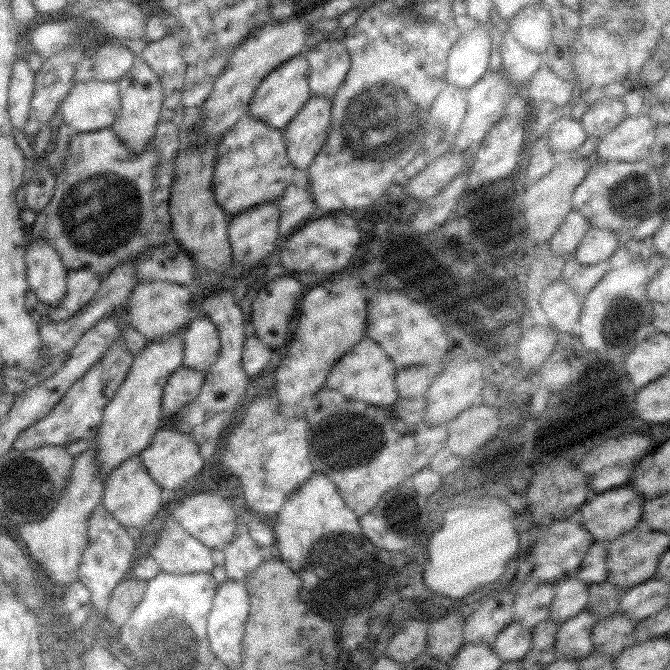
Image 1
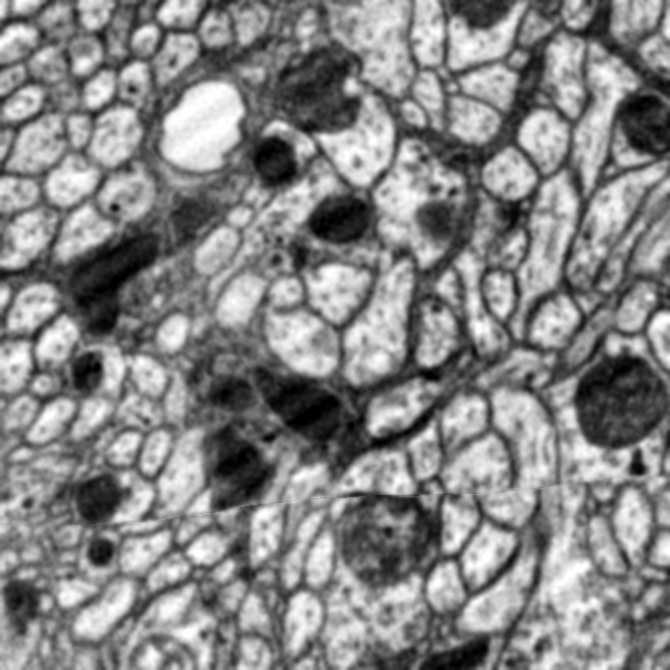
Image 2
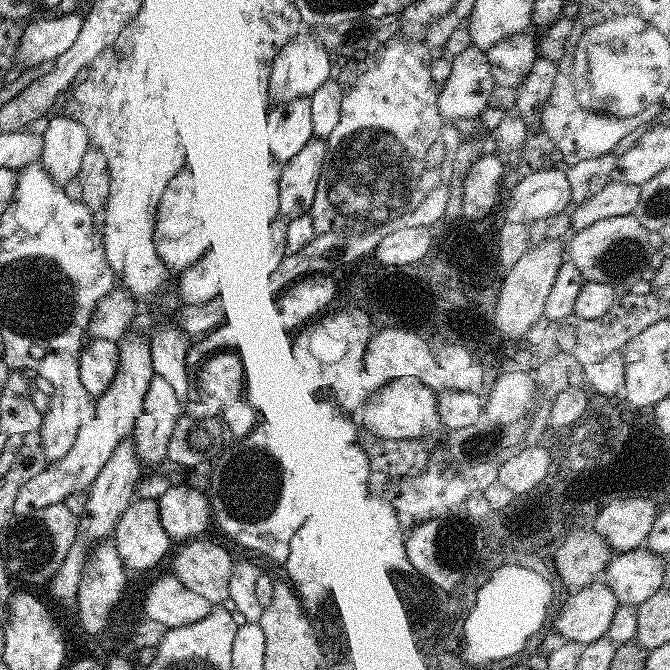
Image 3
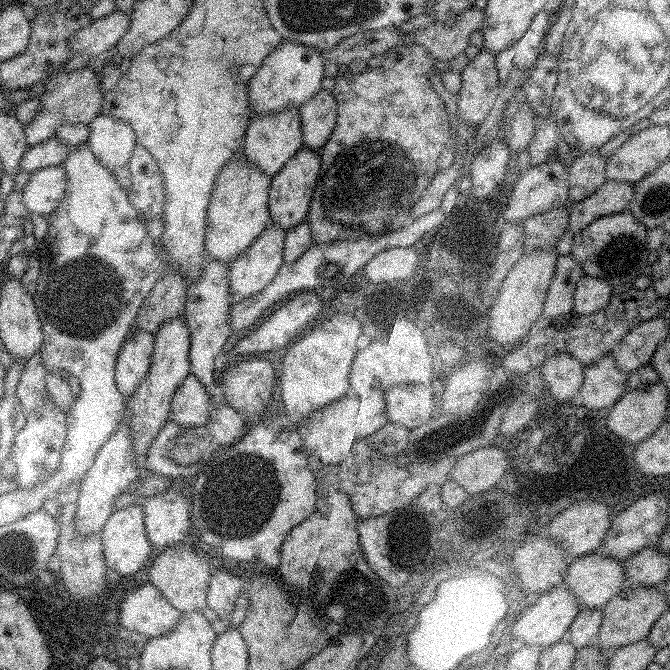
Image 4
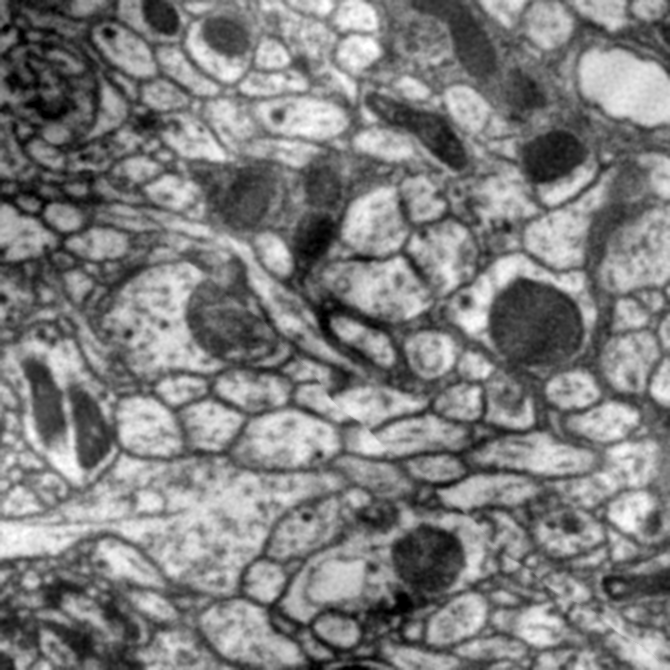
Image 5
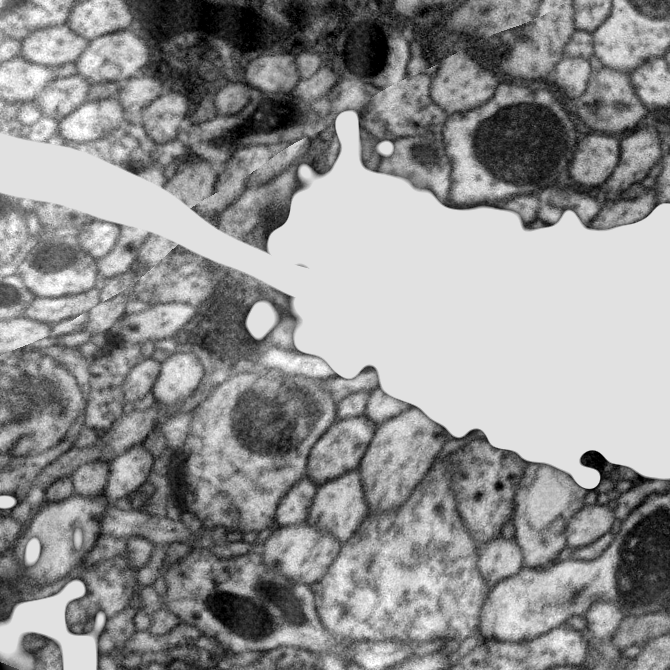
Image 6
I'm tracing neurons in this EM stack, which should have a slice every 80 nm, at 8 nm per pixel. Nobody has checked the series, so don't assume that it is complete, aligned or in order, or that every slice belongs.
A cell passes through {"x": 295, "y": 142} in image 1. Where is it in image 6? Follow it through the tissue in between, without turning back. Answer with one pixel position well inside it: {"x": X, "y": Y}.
{"x": 342, "y": 448}

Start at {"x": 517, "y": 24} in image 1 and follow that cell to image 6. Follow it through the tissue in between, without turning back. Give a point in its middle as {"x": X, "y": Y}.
{"x": 90, "y": 479}

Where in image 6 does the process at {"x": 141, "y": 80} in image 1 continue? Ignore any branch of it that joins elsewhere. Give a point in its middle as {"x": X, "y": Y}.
{"x": 499, "y": 558}

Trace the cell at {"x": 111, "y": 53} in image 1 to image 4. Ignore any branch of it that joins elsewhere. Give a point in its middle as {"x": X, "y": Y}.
{"x": 51, "y": 154}

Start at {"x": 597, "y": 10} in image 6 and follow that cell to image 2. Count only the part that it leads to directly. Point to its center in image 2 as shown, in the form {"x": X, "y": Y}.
{"x": 428, "y": 35}

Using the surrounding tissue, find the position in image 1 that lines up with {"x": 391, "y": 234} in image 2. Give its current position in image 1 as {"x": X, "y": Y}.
{"x": 299, "y": 416}

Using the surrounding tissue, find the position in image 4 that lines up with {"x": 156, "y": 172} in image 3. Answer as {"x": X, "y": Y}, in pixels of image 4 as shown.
{"x": 208, "y": 170}

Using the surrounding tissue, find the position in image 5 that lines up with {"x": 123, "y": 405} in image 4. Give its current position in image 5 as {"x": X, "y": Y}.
{"x": 485, "y": 463}

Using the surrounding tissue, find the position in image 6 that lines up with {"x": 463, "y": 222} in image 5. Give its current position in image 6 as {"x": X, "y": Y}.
{"x": 397, "y": 133}

